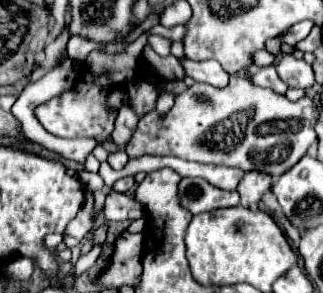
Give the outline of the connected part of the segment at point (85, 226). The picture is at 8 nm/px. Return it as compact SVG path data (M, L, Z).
M86 191L86 199L84 199L82 209L70 221L70 225L66 227L64 233L72 235L76 239L84 239L92 229L94 229L94 195L90 191Z

